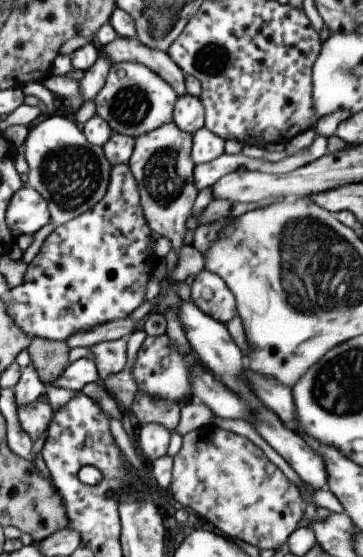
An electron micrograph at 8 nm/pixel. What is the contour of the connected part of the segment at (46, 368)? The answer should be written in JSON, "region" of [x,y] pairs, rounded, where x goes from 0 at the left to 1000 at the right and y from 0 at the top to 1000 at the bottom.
{"region":[[[88,605],[72,632],[91,664],[102,670],[107,682],[124,689],[129,686],[140,689],[157,680],[187,654],[187,625],[179,612]]]}

